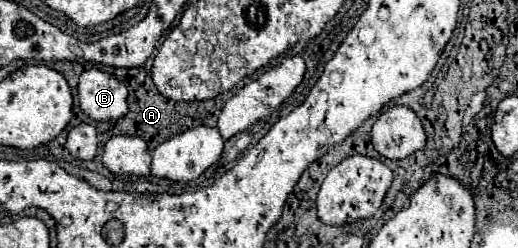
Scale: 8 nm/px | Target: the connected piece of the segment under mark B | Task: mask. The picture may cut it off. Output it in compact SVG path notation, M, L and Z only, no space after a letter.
M86 69L78 81L78 99L82 113L94 121L120 119L128 111L128 89L114 75L100 69Z

